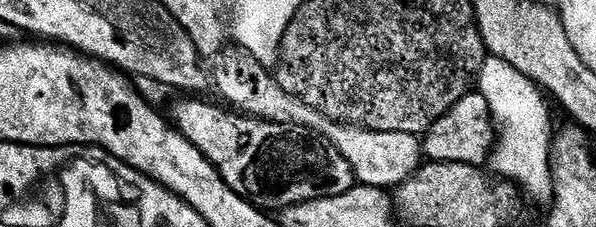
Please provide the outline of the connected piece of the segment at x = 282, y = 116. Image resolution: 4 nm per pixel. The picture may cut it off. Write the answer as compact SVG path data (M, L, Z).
M275 82L263 88L265 93L265 108L259 113L260 119L273 120L276 124L301 124L304 128L312 128L324 136L347 158L356 183L366 188L396 189L407 178L417 173L423 163L423 144L420 139L411 134L398 132L368 132L365 128L351 128L348 124L339 124L321 116L311 106L299 102L294 96L288 96Z

